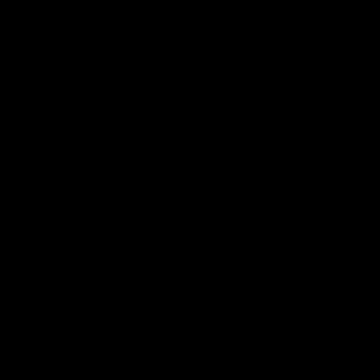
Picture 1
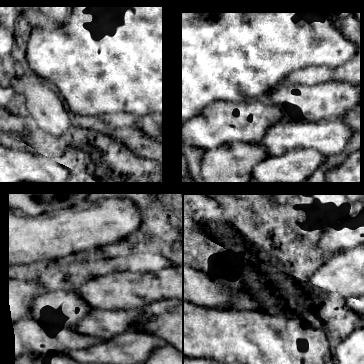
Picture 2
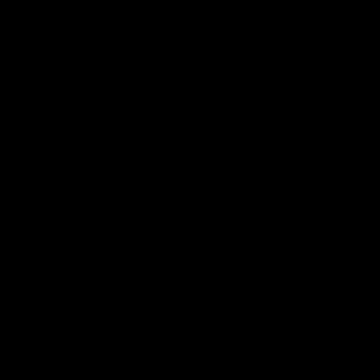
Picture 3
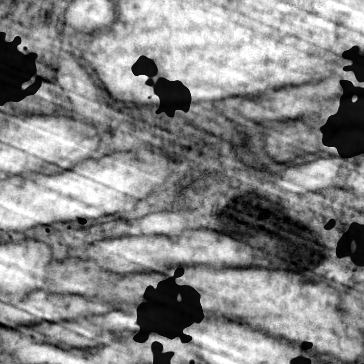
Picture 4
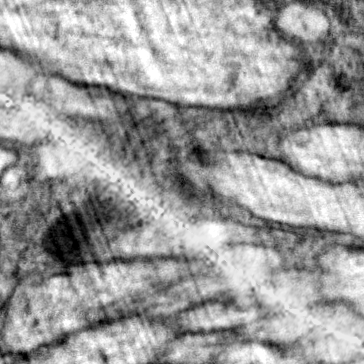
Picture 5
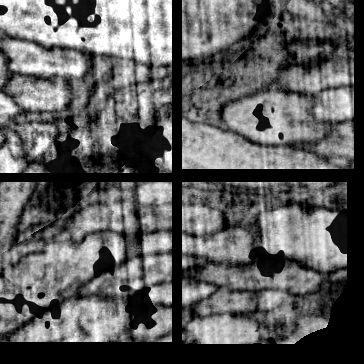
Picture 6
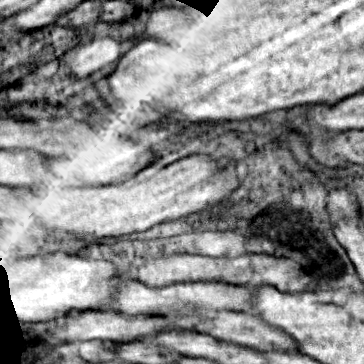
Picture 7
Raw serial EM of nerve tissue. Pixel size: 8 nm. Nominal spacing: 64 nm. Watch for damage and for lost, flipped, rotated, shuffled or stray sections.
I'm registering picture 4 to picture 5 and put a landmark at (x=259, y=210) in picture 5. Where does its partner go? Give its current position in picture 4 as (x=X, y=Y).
(x=127, y=203)

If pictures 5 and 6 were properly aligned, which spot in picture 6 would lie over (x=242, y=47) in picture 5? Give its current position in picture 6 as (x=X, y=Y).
(x=215, y=0)

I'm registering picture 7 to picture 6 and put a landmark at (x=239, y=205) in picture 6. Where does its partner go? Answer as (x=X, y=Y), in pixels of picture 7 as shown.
(x=114, y=255)

